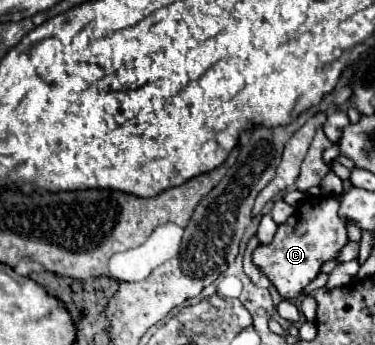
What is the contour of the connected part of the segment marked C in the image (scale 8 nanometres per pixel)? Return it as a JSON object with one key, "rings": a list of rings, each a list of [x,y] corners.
{"rings":[[[316,196],[308,198],[296,206],[294,214],[278,226],[270,244],[258,244],[252,252],[252,264],[258,266],[262,276],[270,280],[270,284],[280,292],[282,298],[294,300],[304,288],[316,280],[322,270],[322,264],[334,260],[340,250],[348,244],[346,236],[346,220],[338,214],[340,198],[338,196]]]}

